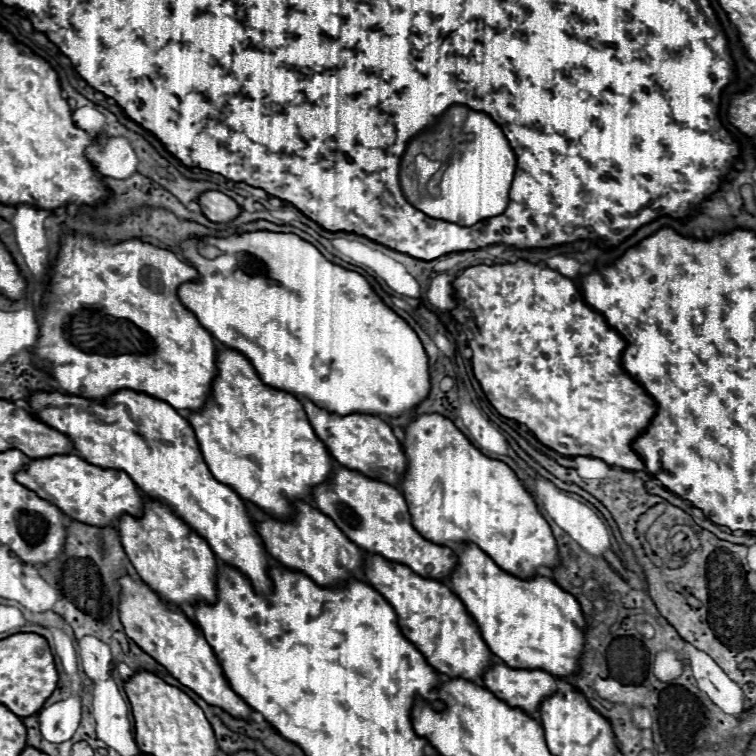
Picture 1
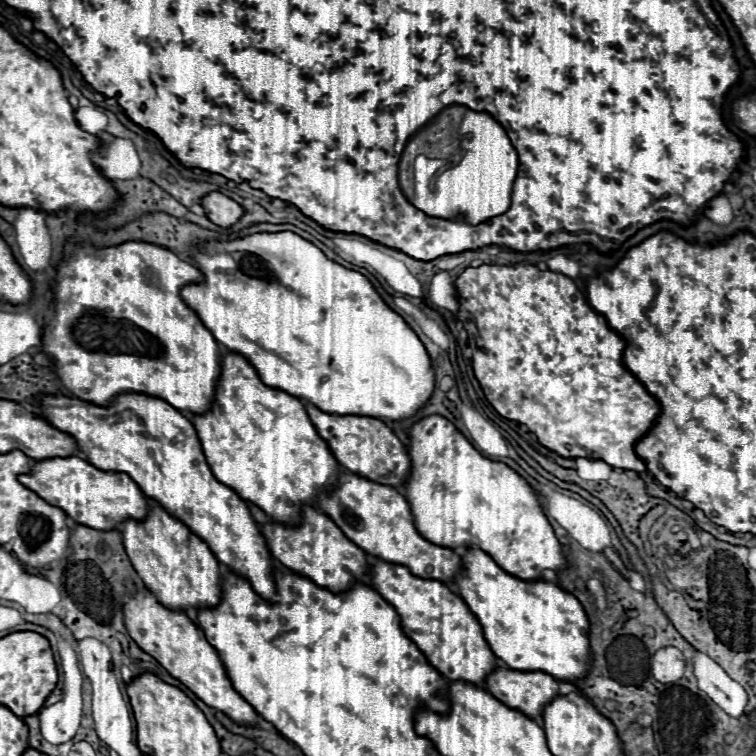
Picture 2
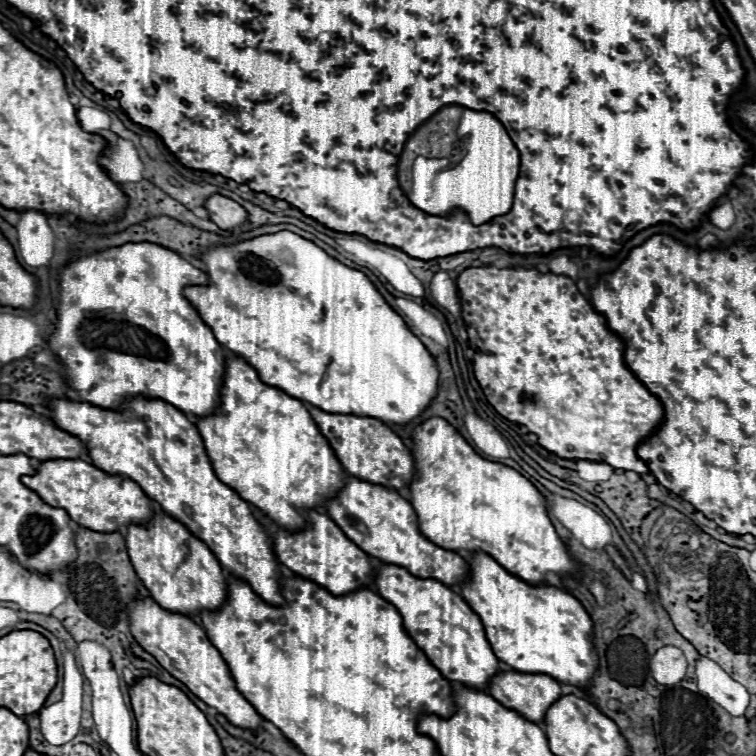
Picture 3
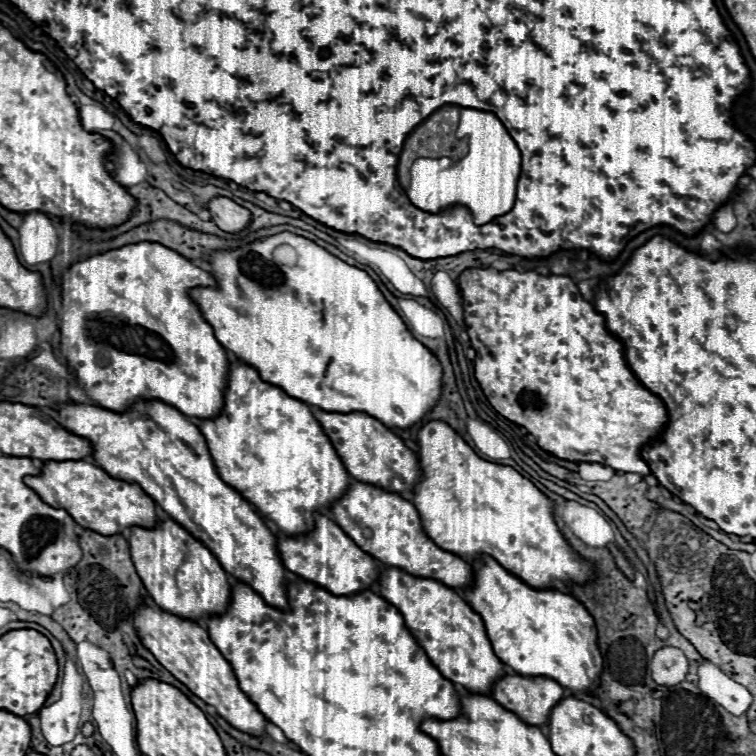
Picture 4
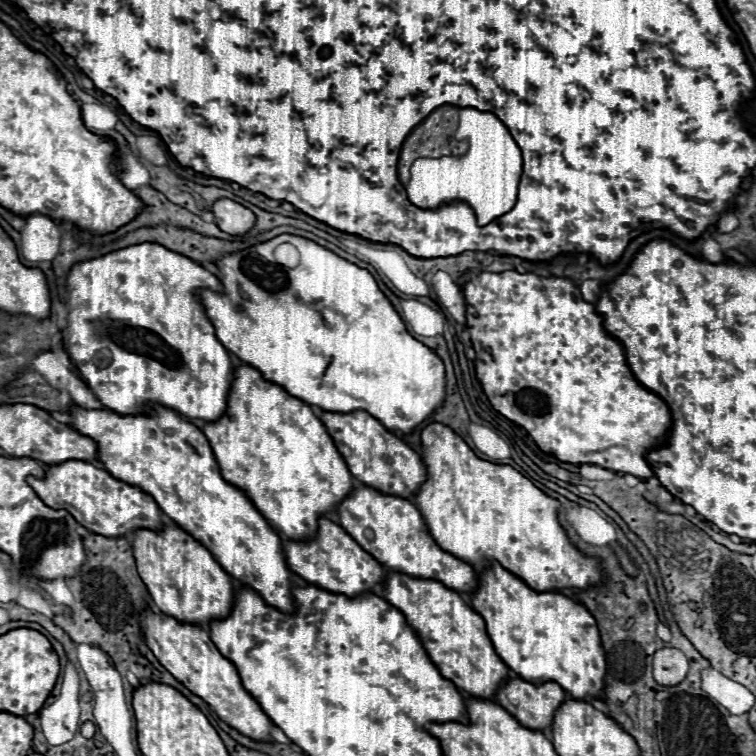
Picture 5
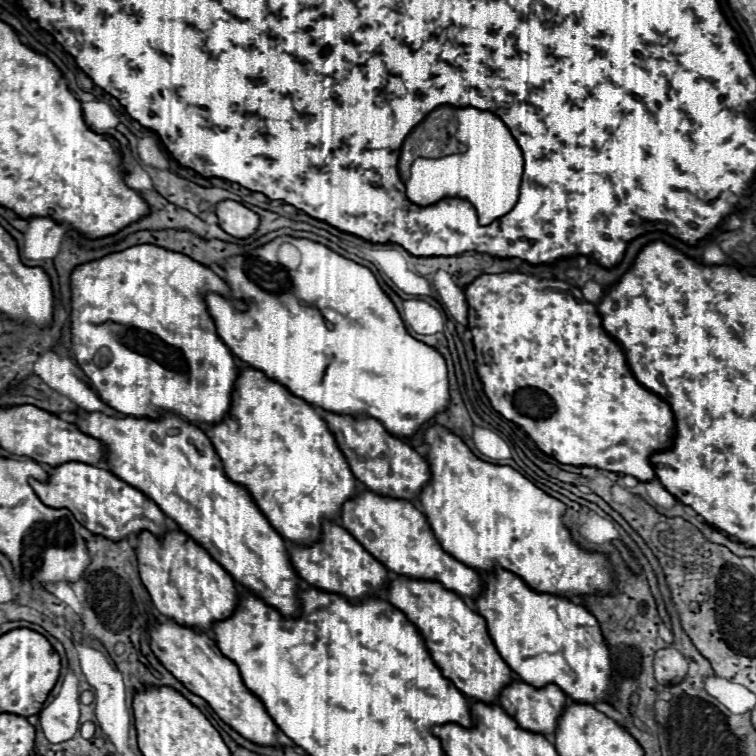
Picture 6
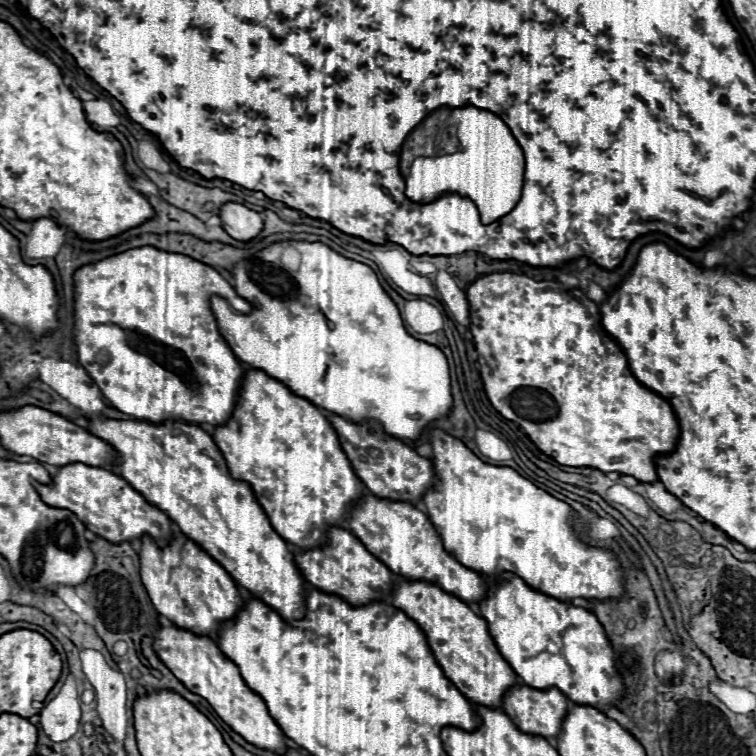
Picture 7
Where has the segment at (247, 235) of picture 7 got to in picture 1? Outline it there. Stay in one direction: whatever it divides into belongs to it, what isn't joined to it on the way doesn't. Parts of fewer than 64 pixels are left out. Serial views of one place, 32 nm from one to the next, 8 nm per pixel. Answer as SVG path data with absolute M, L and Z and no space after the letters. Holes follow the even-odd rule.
M208 190L208 192L200 194L198 204L208 220L220 222L220 224L228 224L228 222L236 220L236 216L242 212L242 208L232 198L228 198L226 194L222 194L218 190Z

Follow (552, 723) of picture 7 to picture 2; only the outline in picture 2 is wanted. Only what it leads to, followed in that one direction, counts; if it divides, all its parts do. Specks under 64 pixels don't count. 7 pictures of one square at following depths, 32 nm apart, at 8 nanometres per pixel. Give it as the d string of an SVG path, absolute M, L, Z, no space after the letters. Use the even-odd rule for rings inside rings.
M496 668L486 680L486 688L496 700L532 720L538 720L546 704L558 696L558 680L542 672Z

